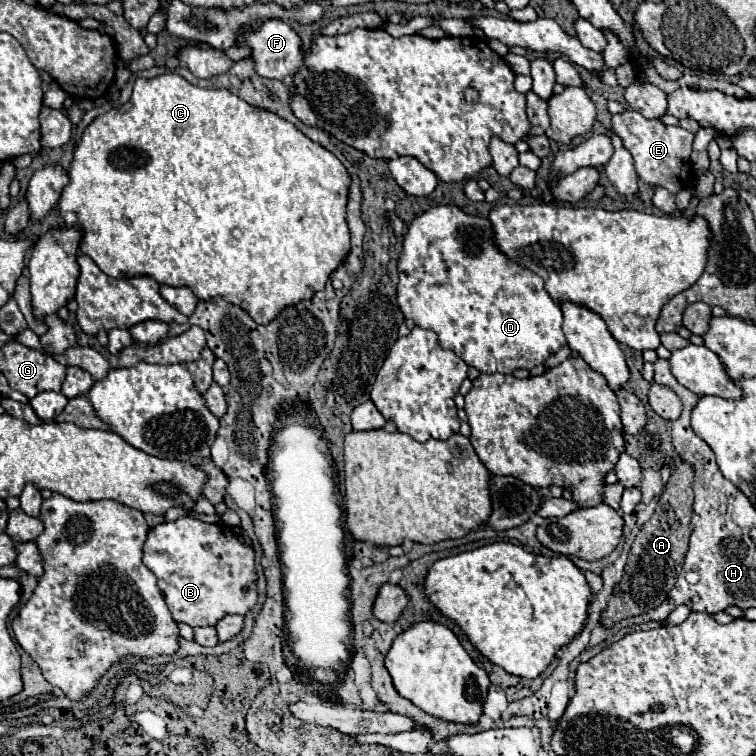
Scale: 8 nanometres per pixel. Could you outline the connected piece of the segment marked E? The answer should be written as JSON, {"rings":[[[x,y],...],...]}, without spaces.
{"rings":[[[625,110],[621,114],[615,114],[611,118],[611,128],[617,132],[617,136],[621,136],[621,142],[631,152],[635,160],[635,170],[645,184],[667,188],[673,194],[677,194],[681,188],[691,186],[689,180],[693,176],[689,160],[693,144],[691,132],[683,130],[681,126],[665,126],[659,120],[649,120],[635,110]]]}

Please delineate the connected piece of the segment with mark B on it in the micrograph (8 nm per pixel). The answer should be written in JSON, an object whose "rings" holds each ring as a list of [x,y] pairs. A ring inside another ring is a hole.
{"rings":[[[179,518],[175,522],[163,522],[149,530],[143,564],[155,574],[157,586],[175,618],[175,622],[197,626],[215,626],[221,618],[229,614],[247,614],[257,604],[257,572],[255,572],[255,554],[249,546],[239,542],[235,532],[223,524],[205,524],[195,518]]]}

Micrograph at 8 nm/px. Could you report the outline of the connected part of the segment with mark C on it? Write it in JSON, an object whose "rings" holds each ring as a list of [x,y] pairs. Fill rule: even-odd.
{"rings":[[[165,74],[151,80],[137,78],[129,102],[97,116],[85,128],[81,142],[73,152],[67,176],[69,184],[63,188],[59,214],[65,220],[65,226],[75,226],[81,230],[83,238],[79,250],[87,254],[107,276],[151,276],[159,284],[189,286],[199,300],[221,298],[223,302],[241,306],[257,324],[269,324],[285,306],[297,304],[299,300],[309,300],[313,292],[323,290],[329,274],[343,264],[349,252],[349,228],[345,222],[349,174],[345,166],[329,150],[309,140],[291,122],[281,120],[277,114],[267,110],[253,112],[253,106],[233,92],[197,88],[177,74]]]}

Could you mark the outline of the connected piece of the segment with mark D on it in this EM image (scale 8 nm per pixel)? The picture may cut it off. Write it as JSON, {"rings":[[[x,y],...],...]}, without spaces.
{"rings":[[[437,206],[437,208],[431,208],[427,212],[423,212],[421,216],[417,216],[411,224],[409,224],[409,230],[405,234],[405,240],[403,240],[403,252],[401,252],[401,258],[399,258],[399,286],[397,286],[397,300],[399,300],[399,306],[403,310],[403,316],[405,318],[411,318],[415,322],[415,326],[421,326],[425,330],[433,330],[439,338],[439,344],[443,348],[449,348],[453,350],[467,366],[475,366],[479,372],[487,372],[487,374],[493,374],[493,372],[501,372],[501,374],[513,374],[515,370],[531,370],[539,364],[543,364],[551,354],[559,352],[561,346],[565,346],[565,336],[563,336],[563,330],[561,330],[561,324],[563,324],[563,314],[561,314],[561,308],[559,304],[555,304],[551,300],[551,296],[547,294],[545,286],[543,286],[543,280],[527,270],[527,268],[521,268],[519,264],[511,262],[505,254],[501,254],[497,250],[497,246],[493,244],[493,230],[491,230],[491,224],[487,218],[479,218],[479,216],[469,216],[465,212],[461,212],[457,206]]]}

